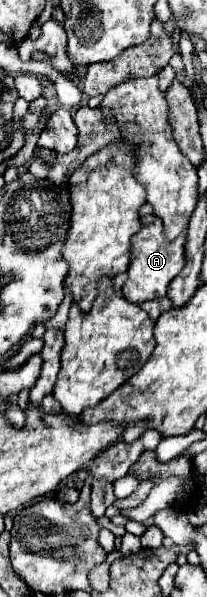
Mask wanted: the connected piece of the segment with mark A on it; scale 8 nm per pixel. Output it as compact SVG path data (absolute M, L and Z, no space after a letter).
M155 214L141 218L141 230L131 238L133 242L133 254L129 264L129 280L123 284L123 296L135 304L155 300L167 294L169 282L183 270L185 266L185 242L187 242L187 230L179 234L173 242L165 238L163 220Z

